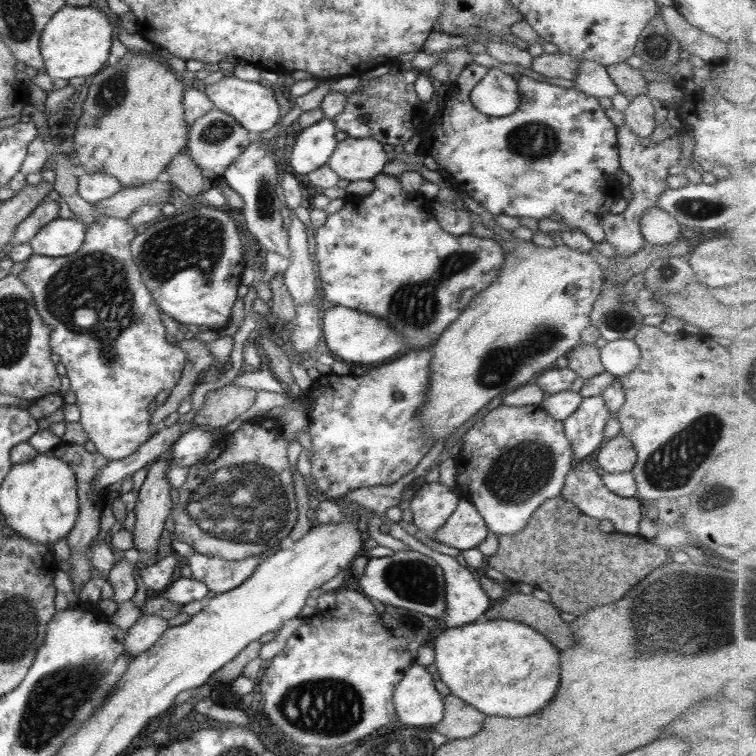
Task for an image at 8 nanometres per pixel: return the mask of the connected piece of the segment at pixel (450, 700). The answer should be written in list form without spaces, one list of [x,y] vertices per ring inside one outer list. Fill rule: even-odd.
[[[446,696],[444,704],[444,717],[435,725],[436,732],[454,740],[470,738],[474,736],[474,732],[478,734],[478,730],[483,729],[482,722],[488,717],[482,712],[474,710],[472,706],[454,696]]]

